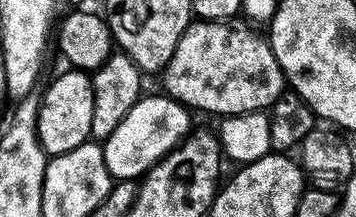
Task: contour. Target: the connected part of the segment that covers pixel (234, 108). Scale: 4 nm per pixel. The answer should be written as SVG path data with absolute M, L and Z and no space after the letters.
M193 21L182 33L182 41L178 41L178 49L174 49L174 57L165 65L162 72L164 78L163 94L184 103L193 112L213 111L217 117L246 114L271 108L272 102L279 95L285 94L286 80L278 65L278 57L274 57L272 47L259 30L253 29L244 21Z

